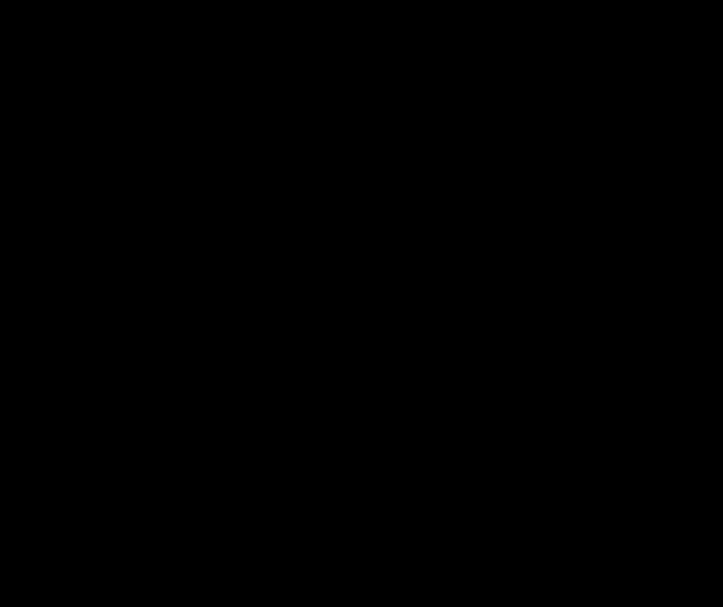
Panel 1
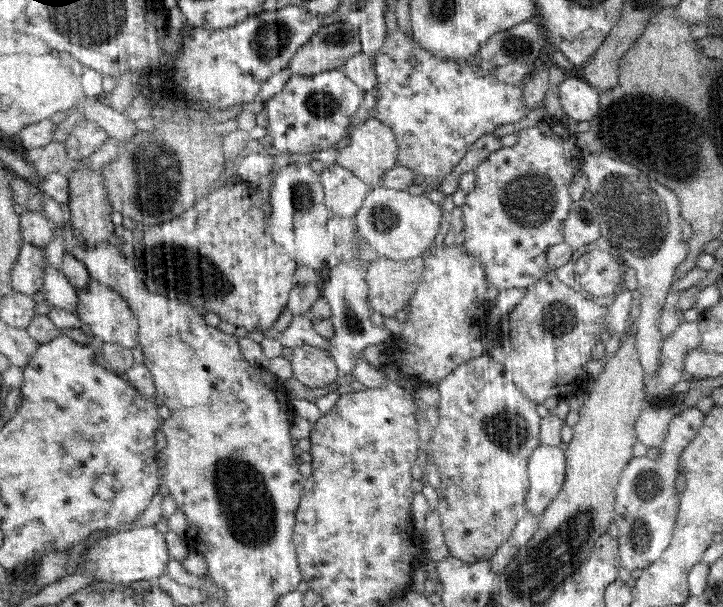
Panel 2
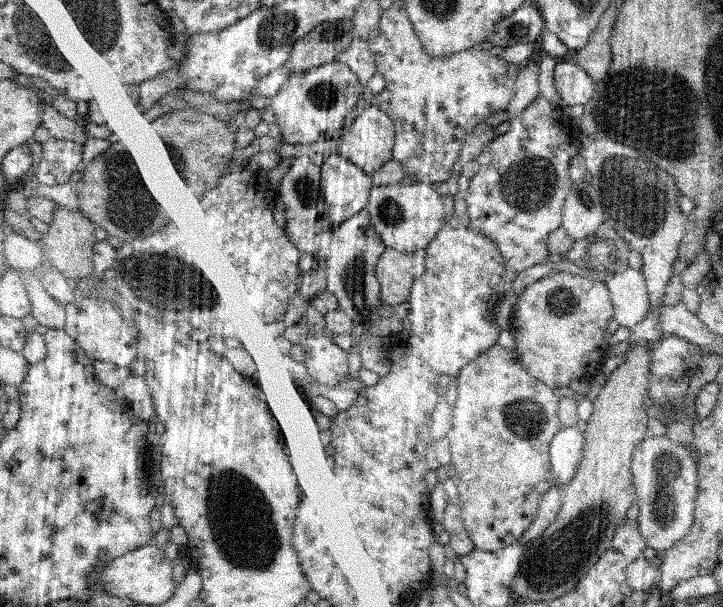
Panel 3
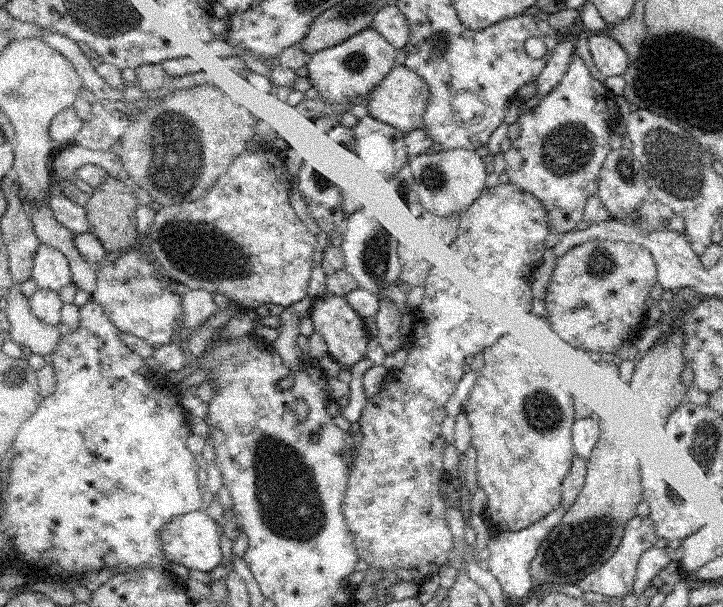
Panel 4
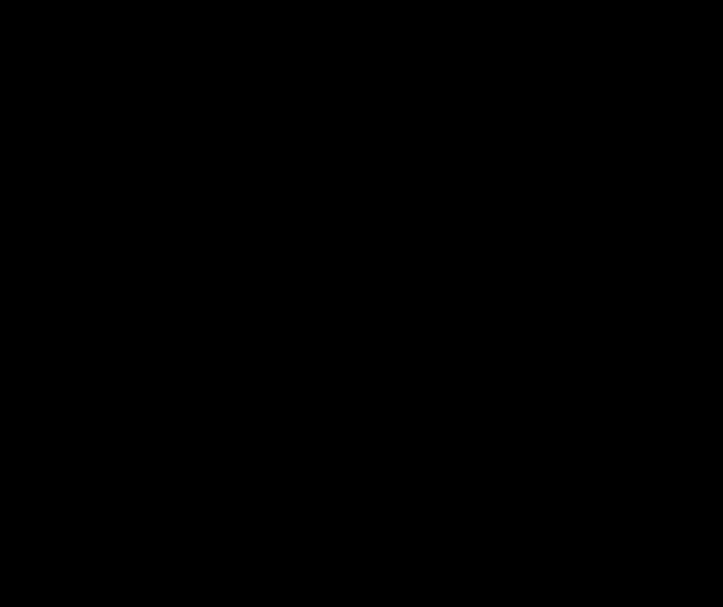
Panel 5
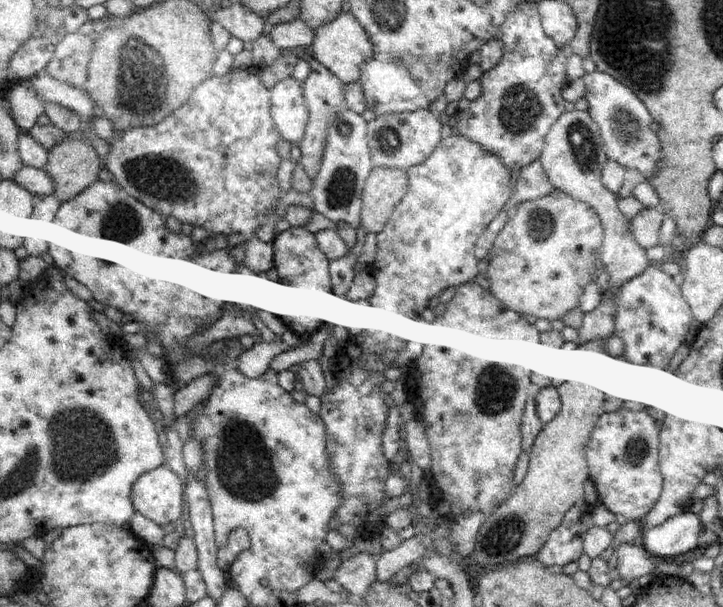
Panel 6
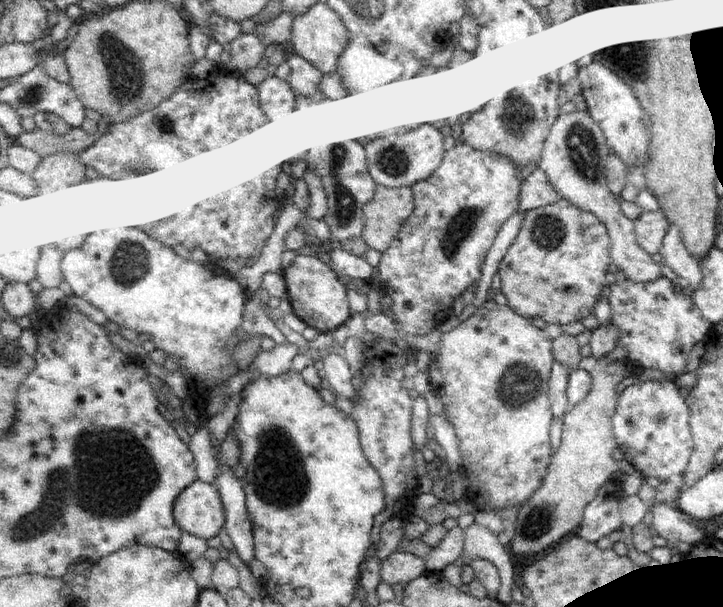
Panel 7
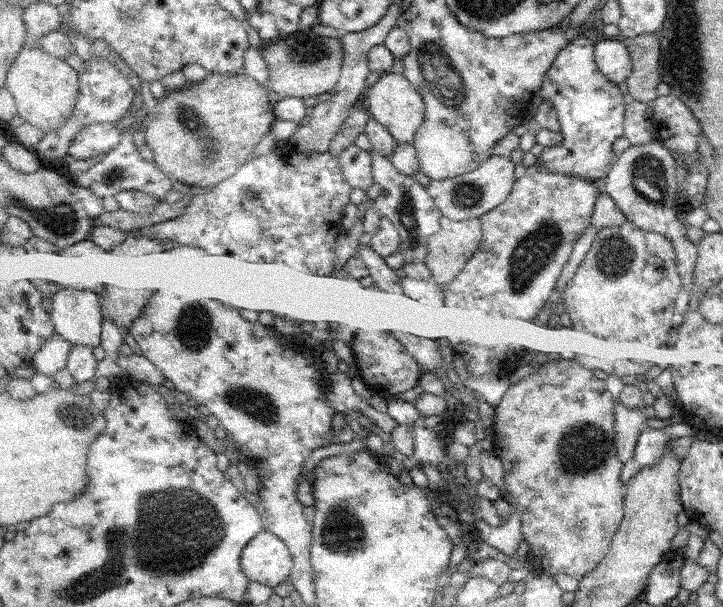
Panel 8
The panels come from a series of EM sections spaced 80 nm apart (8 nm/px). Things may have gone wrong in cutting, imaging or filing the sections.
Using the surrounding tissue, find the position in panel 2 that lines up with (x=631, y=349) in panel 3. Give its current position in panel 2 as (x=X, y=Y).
(x=619, y=370)

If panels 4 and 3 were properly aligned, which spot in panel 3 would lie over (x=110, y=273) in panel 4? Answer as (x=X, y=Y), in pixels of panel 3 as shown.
(x=69, y=304)

